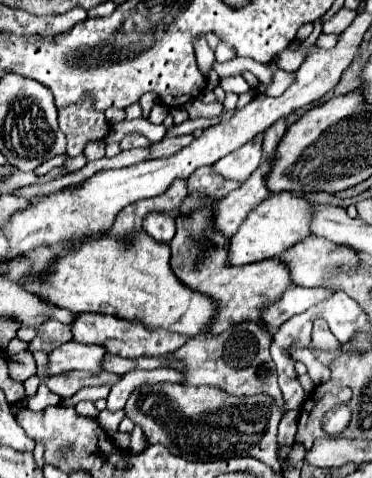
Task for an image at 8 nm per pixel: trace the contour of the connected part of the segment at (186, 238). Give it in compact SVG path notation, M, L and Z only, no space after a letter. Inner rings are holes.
M207 205L201 211L181 217L177 221L177 233L173 241L169 243L173 255L171 255L171 269L177 275L177 279L187 285L193 291L199 291L213 299L217 313L215 319L211 319L211 327L207 329L211 335L219 335L225 329L233 327L241 321L261 321L259 313L263 305L275 303L283 291L291 287L291 277L287 267L279 261L263 261L263 263L249 263L239 267L227 267L227 239L213 227L211 223L211 207Z

